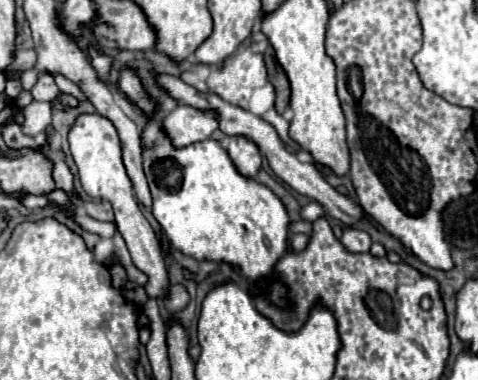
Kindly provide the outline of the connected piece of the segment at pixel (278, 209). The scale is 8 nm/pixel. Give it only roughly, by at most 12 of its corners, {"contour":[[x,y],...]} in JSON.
{"contour":[[136,69],[142,163],[170,245],[274,275],[290,217],[214,139],[174,147]]}

